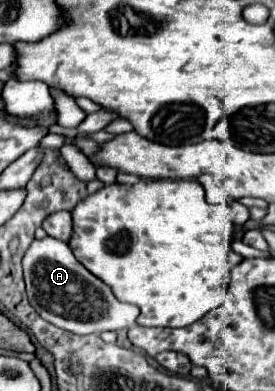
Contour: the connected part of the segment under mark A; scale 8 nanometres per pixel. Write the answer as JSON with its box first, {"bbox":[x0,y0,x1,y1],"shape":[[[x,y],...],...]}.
{"bbox":[23,236,137,334],"shape":[[[51,236],[35,240],[23,256],[23,272],[29,304],[43,320],[67,332],[93,334],[105,330],[131,328],[137,322],[137,306],[117,300],[113,290],[109,290],[105,282],[99,282],[93,274],[89,274],[89,270],[85,270],[85,266],[77,262],[65,242],[59,242]]]}

